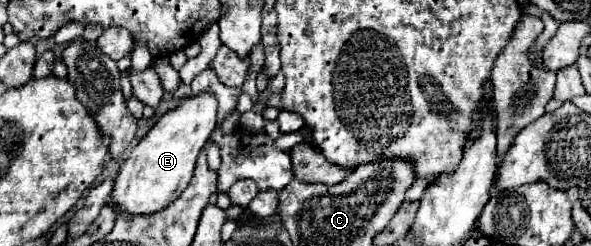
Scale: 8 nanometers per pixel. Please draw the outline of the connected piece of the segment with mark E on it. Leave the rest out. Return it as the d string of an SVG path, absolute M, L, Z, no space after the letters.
M211 90L201 94L187 94L179 104L165 112L145 138L133 148L129 158L121 164L115 178L111 202L119 212L129 214L151 214L171 204L189 184L195 168L197 154L217 126L217 96Z

